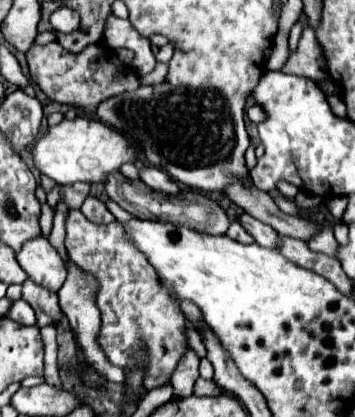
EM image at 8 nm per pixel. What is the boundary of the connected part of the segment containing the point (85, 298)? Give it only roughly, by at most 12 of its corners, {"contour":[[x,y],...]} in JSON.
{"contour":[[67,258],[59,304],[87,366],[109,382],[123,382],[97,342],[99,282]]}

